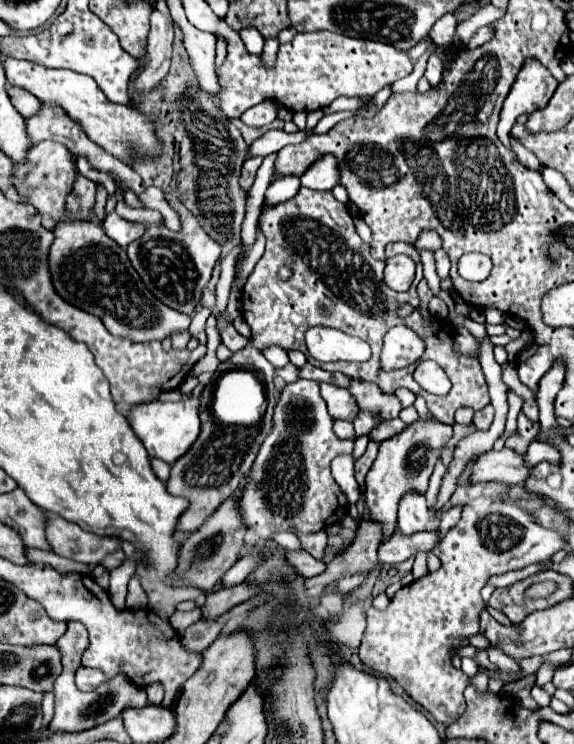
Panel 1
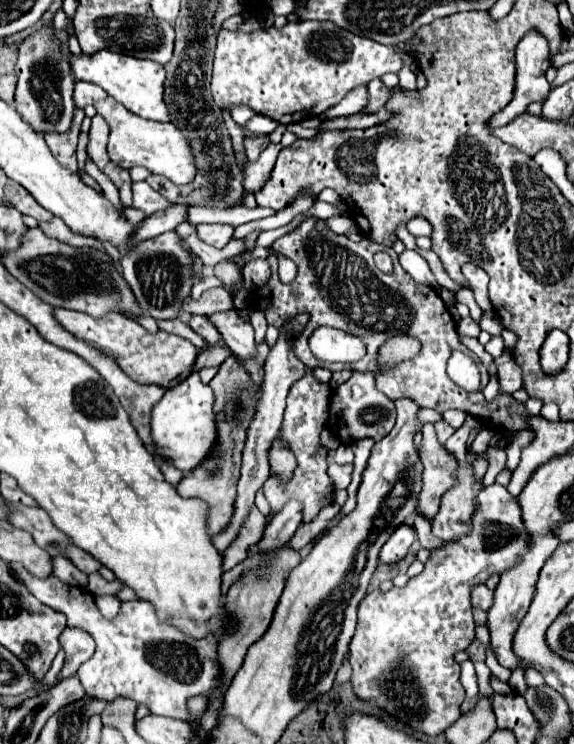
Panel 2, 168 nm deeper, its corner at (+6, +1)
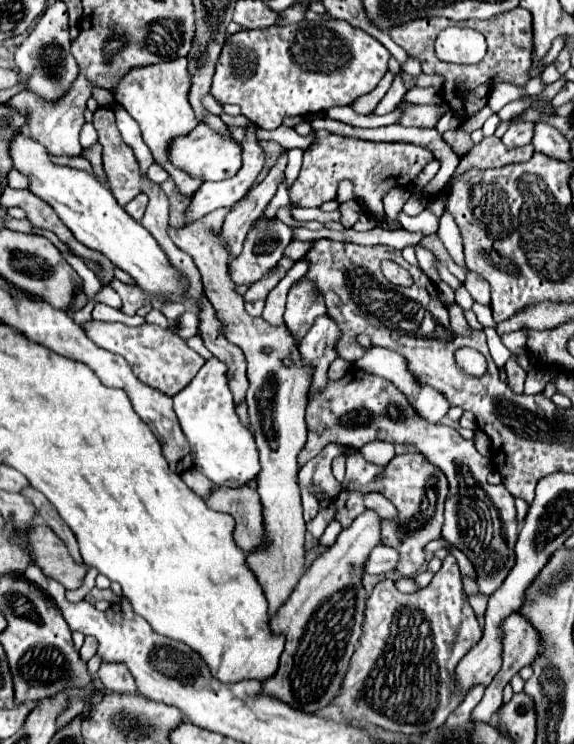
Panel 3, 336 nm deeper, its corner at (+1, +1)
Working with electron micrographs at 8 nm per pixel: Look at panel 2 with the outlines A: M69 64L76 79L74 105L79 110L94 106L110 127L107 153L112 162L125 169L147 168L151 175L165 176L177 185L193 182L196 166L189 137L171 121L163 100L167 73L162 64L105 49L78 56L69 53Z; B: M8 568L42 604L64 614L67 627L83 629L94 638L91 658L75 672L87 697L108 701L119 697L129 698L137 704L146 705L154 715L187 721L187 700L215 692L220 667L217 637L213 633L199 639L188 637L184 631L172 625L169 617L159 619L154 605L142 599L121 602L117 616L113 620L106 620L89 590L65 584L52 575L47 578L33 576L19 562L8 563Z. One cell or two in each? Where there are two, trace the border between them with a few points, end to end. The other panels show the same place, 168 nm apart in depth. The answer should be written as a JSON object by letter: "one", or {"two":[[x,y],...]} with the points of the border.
{"A":{"two":[[76,80],[80,79],[99,85],[119,103],[142,117],[152,120],[170,121]]},"B":"one"}

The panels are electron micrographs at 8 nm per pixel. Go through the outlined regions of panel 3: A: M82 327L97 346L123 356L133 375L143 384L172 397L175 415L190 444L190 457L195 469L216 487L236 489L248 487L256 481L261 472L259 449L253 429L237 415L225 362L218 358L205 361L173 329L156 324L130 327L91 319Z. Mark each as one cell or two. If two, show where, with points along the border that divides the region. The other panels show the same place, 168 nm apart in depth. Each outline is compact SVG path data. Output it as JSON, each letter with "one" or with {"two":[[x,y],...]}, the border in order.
{"A":{"two":[[205,361],[192,378],[172,397]]}}

